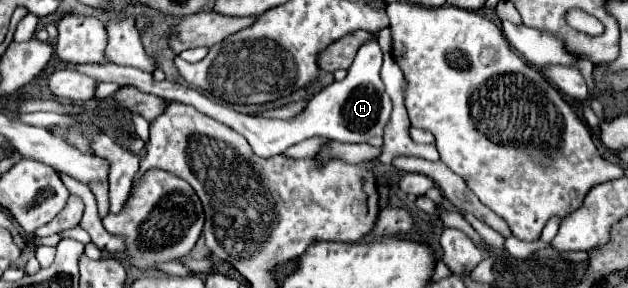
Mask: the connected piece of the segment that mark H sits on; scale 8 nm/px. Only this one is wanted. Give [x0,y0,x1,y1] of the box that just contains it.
[47,41,391,159]

